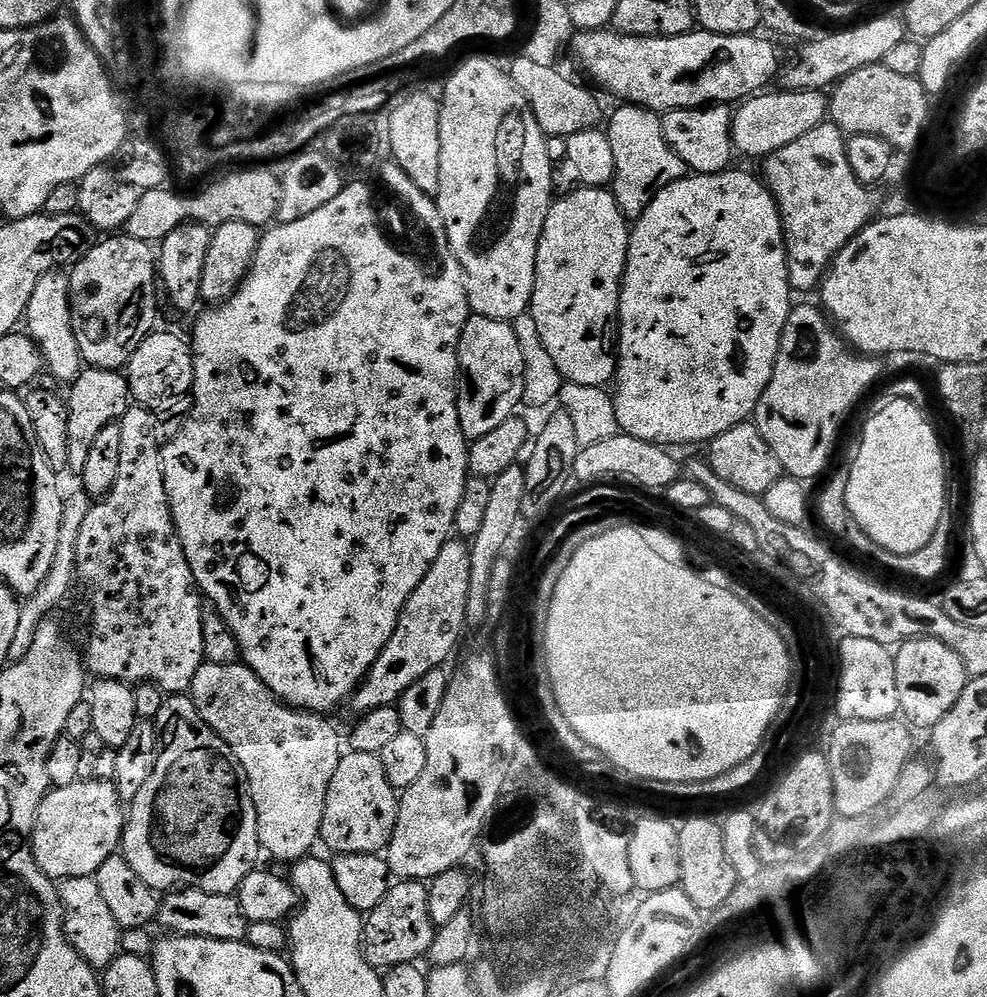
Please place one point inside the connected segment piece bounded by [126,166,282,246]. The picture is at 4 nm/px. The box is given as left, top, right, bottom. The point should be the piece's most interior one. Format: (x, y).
(251, 195)

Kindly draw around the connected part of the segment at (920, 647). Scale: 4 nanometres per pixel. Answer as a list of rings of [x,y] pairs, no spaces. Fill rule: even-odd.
[[[936,637],[916,638],[902,643],[895,653],[901,715],[916,730],[931,731],[949,713],[969,682],[961,656]]]

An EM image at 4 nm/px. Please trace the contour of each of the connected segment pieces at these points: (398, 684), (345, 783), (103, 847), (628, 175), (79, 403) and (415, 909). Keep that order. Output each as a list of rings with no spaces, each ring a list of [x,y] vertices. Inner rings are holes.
[[[449,538],[442,550],[438,550],[434,566],[430,566],[426,578],[418,582],[418,590],[410,594],[390,642],[382,650],[378,662],[374,662],[368,677],[352,695],[350,708],[356,714],[387,704],[395,705],[400,696],[406,694],[414,682],[418,682],[418,678],[449,663],[448,655],[455,650],[468,623],[471,553],[471,547],[460,538]]]
[[[349,751],[341,755],[338,770],[326,794],[326,810],[322,814],[320,840],[332,854],[346,852],[383,853],[392,841],[400,801],[397,789],[386,778],[379,756]]]
[[[91,779],[52,788],[44,797],[32,831],[32,853],[52,880],[95,877],[106,858],[117,855],[124,838],[126,808],[110,780]]]
[[[635,105],[620,106],[620,109],[609,118],[606,133],[614,154],[614,170],[616,171],[612,178],[610,191],[626,219],[629,222],[635,222],[640,219],[646,206],[650,206],[650,202],[662,189],[671,188],[680,180],[685,179],[689,175],[690,169],[666,142],[661,117],[646,108],[638,108]]]
[[[85,367],[78,374],[78,378],[73,380],[66,392],[68,402],[68,425],[70,434],[68,435],[68,468],[76,471],[76,474],[83,473],[86,466],[86,454],[90,454],[90,446],[94,446],[94,438],[102,434],[106,426],[116,424],[126,413],[133,403],[130,386],[123,371],[114,368],[93,368]]]
[[[401,880],[389,887],[386,898],[378,902],[373,912],[367,913],[364,920],[364,957],[370,966],[377,970],[387,970],[399,964],[415,964],[428,955],[436,937],[437,924],[430,918],[430,898],[428,884],[418,880]]]

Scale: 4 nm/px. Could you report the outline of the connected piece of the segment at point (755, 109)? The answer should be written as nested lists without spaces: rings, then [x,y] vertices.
[[[803,90],[765,91],[741,103],[732,117],[732,147],[744,156],[767,158],[778,150],[798,142],[802,134],[810,134],[818,125],[825,123],[829,115],[829,97],[823,91]]]

